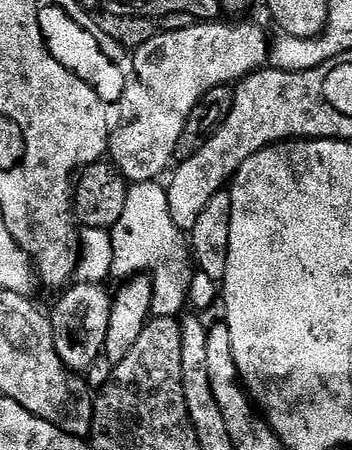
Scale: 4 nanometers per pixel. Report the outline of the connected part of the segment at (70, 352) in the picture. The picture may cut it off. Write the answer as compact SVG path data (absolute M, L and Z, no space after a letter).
M75 283L69 287L55 304L49 315L55 351L65 367L76 374L88 369L103 353L108 332L108 315L112 307L112 296L99 284Z

